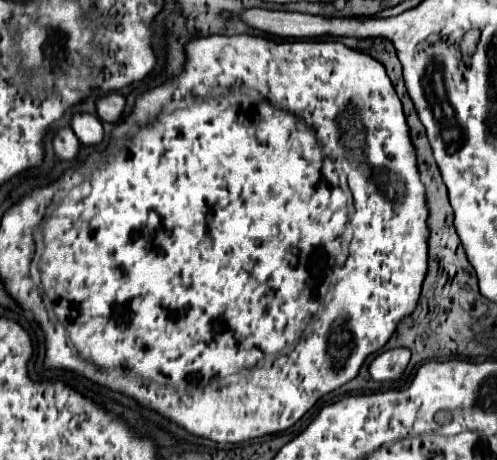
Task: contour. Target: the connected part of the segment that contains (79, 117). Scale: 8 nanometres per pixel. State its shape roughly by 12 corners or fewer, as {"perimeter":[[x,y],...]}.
{"perimeter":[[74,114],[70,126],[82,144],[96,146],[104,130],[96,116]]}

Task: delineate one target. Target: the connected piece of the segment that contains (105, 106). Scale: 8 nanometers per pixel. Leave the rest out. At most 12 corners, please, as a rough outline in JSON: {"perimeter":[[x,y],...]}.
{"perimeter":[[116,92],[96,98],[98,118],[118,122],[124,98]]}

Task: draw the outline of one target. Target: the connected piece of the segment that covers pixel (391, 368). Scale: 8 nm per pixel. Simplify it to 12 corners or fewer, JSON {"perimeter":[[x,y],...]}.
{"perimeter":[[404,348],[378,354],[370,364],[376,382],[398,380],[410,362]]}

